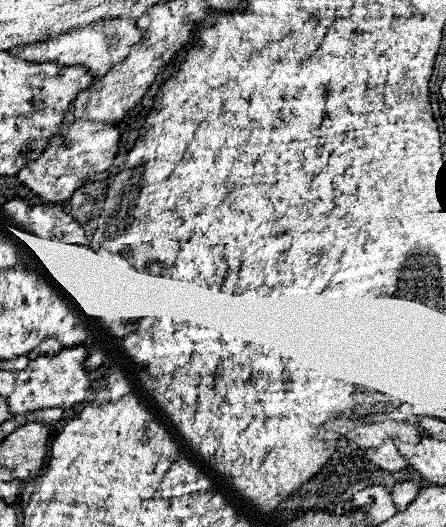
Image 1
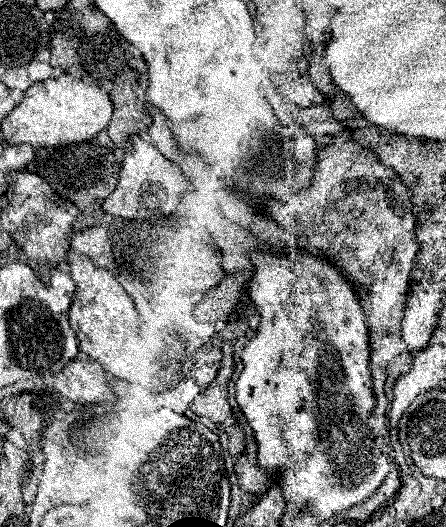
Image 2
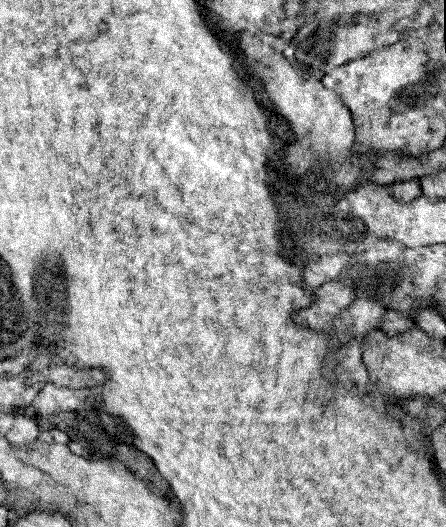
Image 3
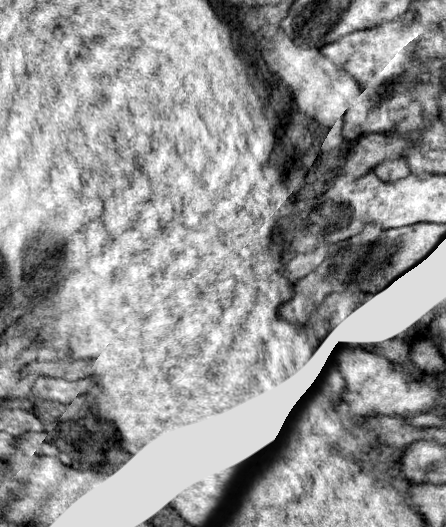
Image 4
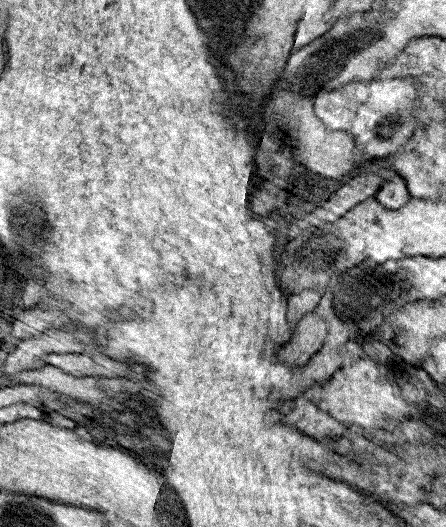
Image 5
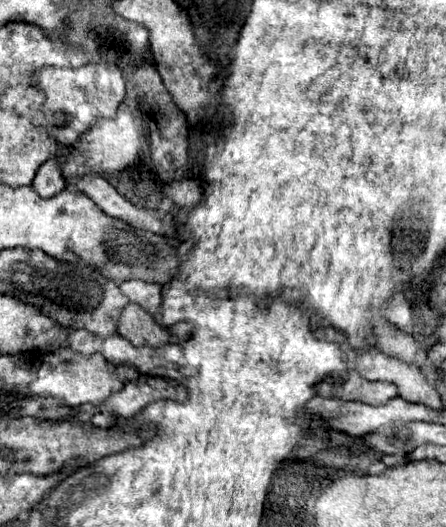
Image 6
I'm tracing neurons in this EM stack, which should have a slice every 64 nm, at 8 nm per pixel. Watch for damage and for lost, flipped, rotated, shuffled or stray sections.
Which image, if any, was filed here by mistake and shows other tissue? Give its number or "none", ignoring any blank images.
2

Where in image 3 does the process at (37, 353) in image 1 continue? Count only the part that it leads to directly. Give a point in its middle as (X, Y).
(427, 320)

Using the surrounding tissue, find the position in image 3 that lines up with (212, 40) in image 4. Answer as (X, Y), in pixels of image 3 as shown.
(210, 66)

